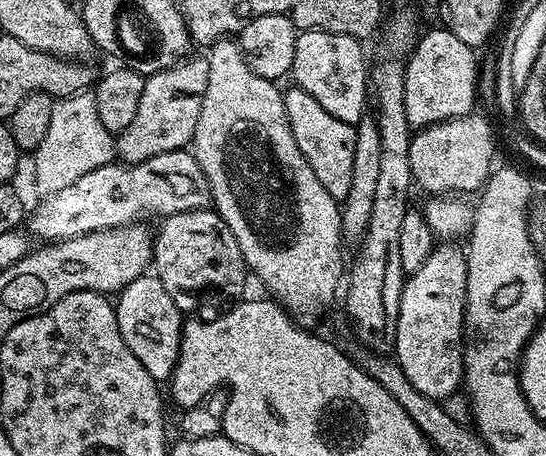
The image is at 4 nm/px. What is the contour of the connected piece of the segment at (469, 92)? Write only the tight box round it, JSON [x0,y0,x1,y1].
[404,26,478,129]

